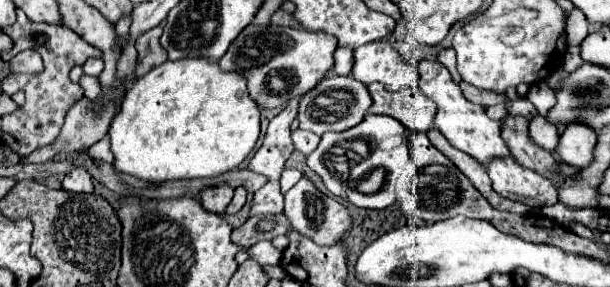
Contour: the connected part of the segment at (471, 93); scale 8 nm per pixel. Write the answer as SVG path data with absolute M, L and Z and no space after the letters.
M465 81L461 83L461 89L463 89L463 95L465 95L469 101L473 101L473 103L477 103L477 105L483 105L483 107L489 107L489 105L495 105L495 103L505 103L505 101L507 101L505 93L483 91L483 89L477 89L477 87L473 87L473 85L465 83Z

